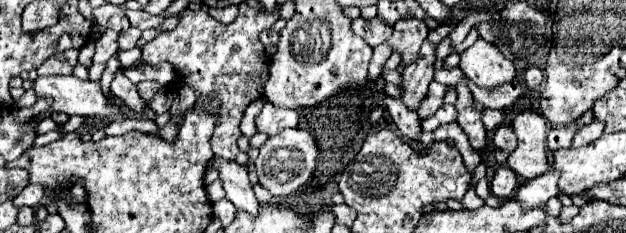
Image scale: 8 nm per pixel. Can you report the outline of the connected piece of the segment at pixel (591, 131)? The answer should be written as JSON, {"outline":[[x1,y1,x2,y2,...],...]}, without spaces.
{"outline":[[592,120,590,124,582,126,582,128,574,134,572,146,574,146,574,148,580,148,580,146,584,146,584,144,592,144,594,140,598,140,598,138,602,136,602,130,604,130,604,124,602,124,600,120]]}

